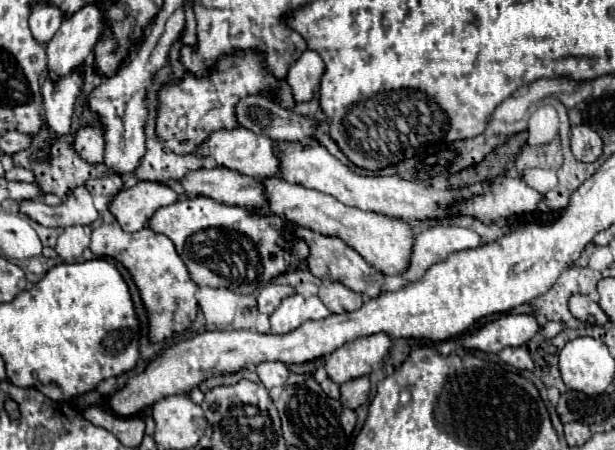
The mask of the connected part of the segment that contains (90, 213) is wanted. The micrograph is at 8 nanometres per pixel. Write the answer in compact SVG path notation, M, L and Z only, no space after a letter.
M86 187L74 189L74 193L58 207L50 207L42 199L20 201L20 213L28 215L44 227L92 225L98 219L98 211L94 209L92 195Z

